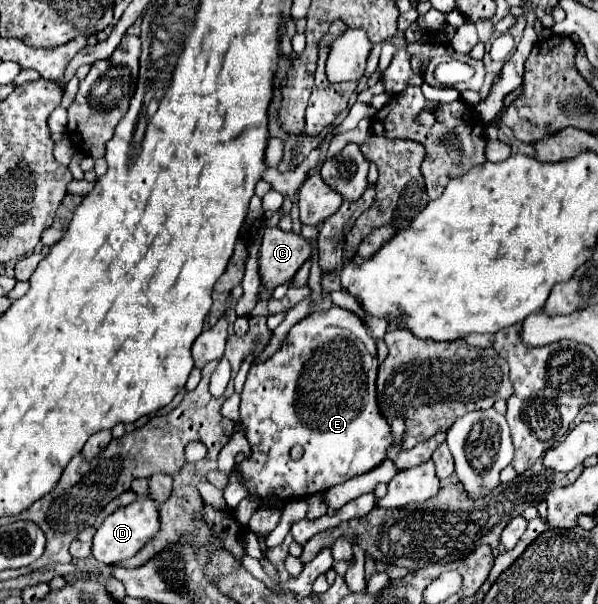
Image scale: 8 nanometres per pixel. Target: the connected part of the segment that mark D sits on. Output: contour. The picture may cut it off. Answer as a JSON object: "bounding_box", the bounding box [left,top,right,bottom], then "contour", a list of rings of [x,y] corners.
{"bounding_box":[91,497,159,565],"contour":[[[139,497],[137,501],[133,501],[131,505],[117,509],[115,513],[111,513],[101,527],[97,529],[95,537],[93,537],[93,547],[91,547],[91,555],[103,563],[103,565],[113,565],[125,559],[131,559],[159,529],[159,517],[157,517],[157,503],[149,501],[149,497]]]}

